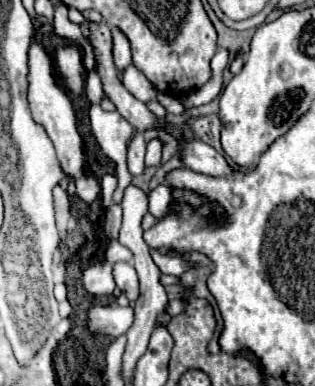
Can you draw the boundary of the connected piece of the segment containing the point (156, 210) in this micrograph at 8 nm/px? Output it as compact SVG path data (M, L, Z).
M160 183L156 189L150 191L150 195L148 195L148 211L156 219L162 219L166 215L168 203L170 203L170 191L168 191L168 187L164 183Z

